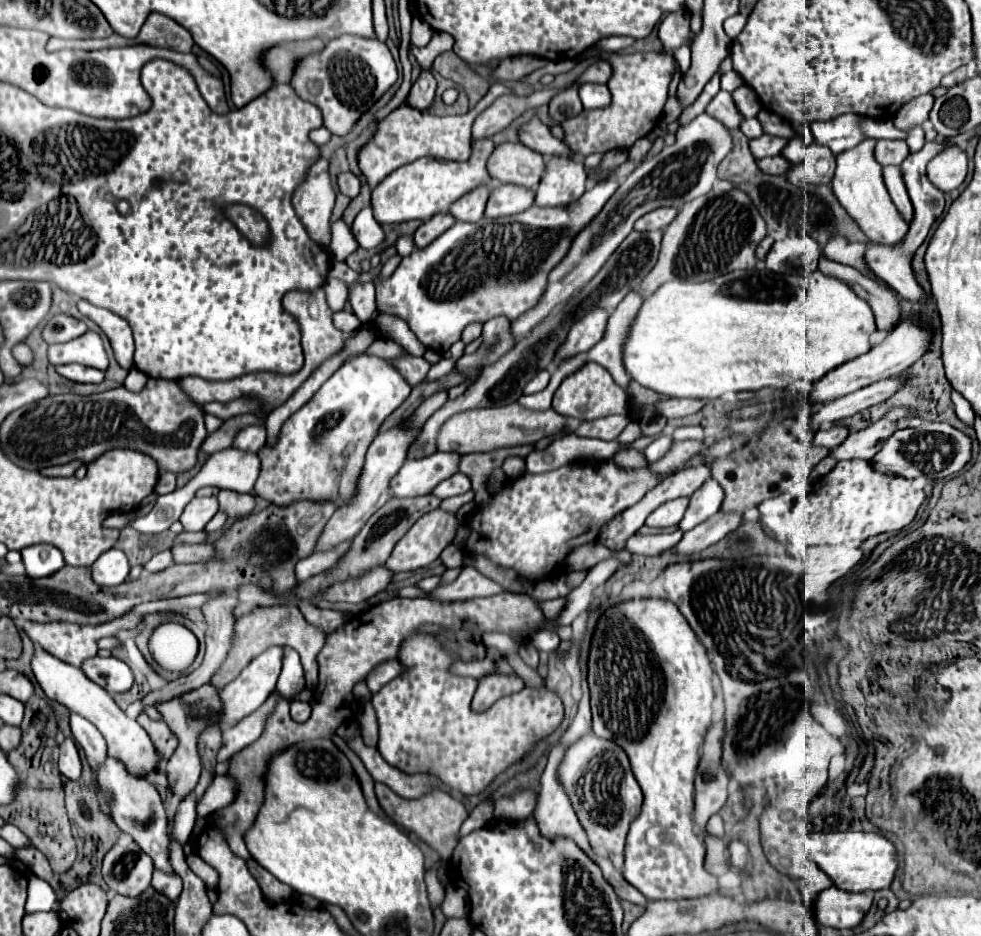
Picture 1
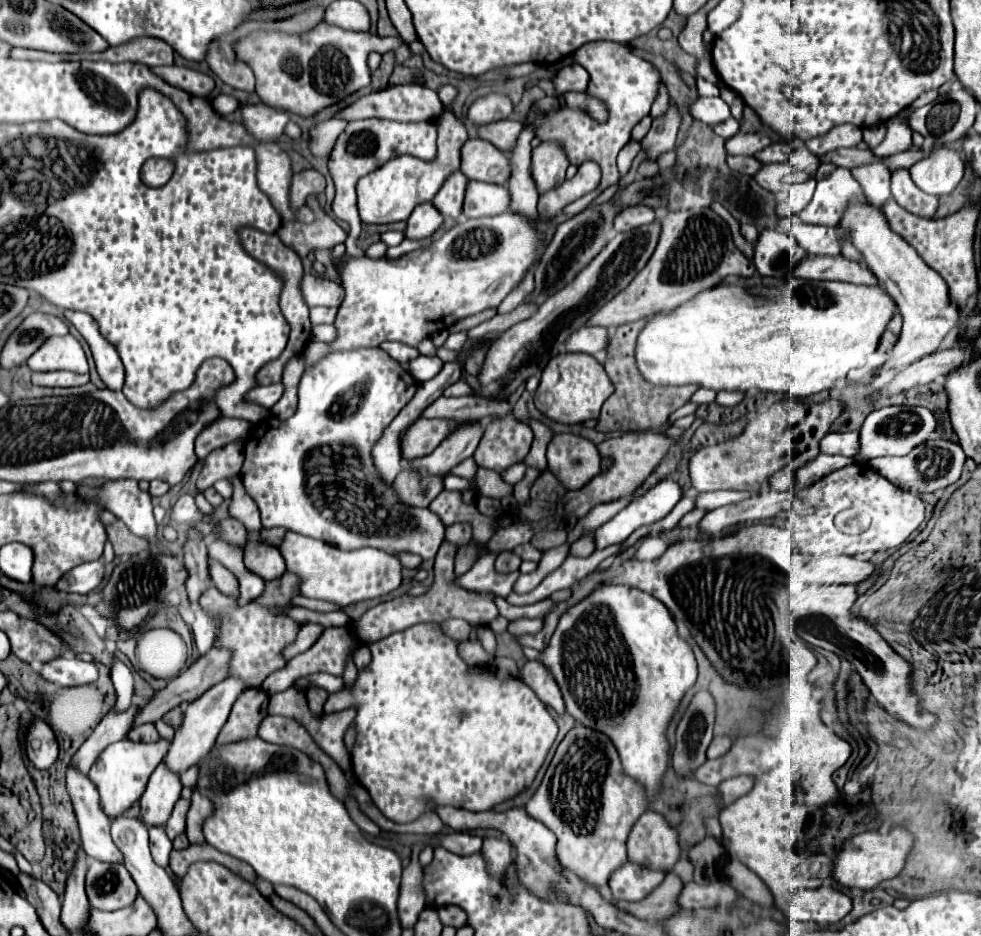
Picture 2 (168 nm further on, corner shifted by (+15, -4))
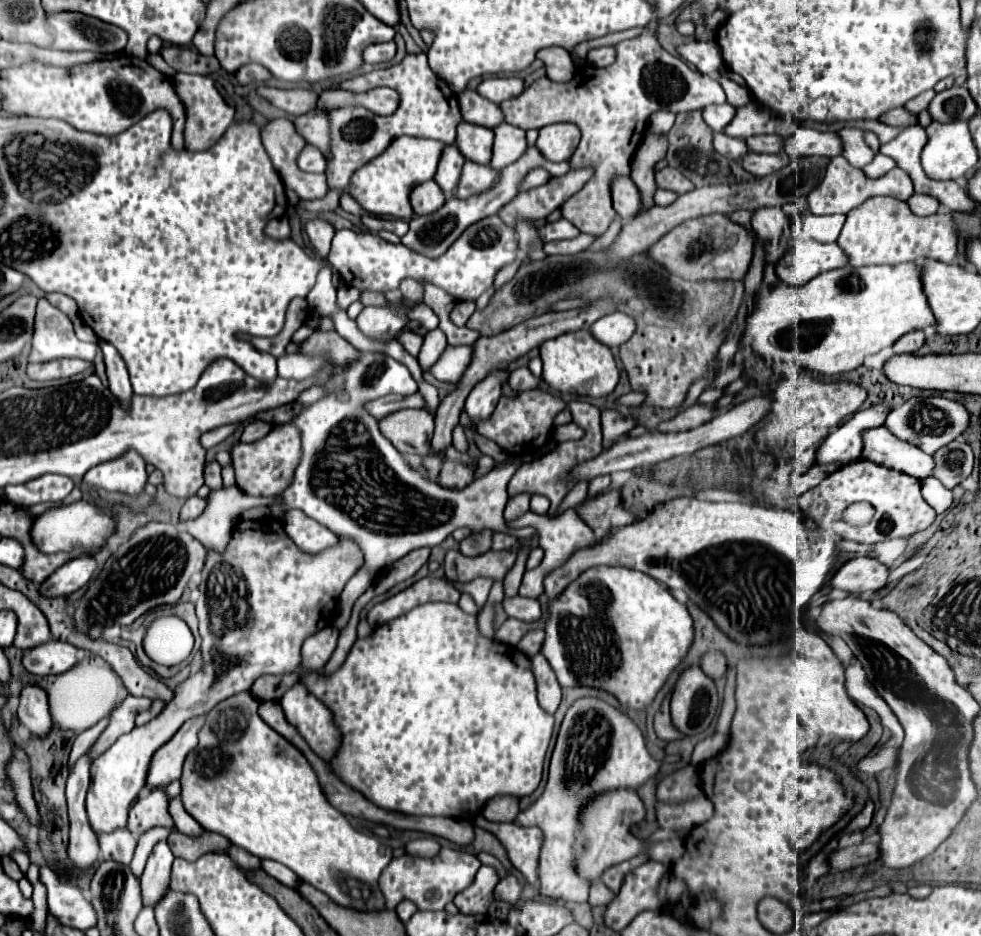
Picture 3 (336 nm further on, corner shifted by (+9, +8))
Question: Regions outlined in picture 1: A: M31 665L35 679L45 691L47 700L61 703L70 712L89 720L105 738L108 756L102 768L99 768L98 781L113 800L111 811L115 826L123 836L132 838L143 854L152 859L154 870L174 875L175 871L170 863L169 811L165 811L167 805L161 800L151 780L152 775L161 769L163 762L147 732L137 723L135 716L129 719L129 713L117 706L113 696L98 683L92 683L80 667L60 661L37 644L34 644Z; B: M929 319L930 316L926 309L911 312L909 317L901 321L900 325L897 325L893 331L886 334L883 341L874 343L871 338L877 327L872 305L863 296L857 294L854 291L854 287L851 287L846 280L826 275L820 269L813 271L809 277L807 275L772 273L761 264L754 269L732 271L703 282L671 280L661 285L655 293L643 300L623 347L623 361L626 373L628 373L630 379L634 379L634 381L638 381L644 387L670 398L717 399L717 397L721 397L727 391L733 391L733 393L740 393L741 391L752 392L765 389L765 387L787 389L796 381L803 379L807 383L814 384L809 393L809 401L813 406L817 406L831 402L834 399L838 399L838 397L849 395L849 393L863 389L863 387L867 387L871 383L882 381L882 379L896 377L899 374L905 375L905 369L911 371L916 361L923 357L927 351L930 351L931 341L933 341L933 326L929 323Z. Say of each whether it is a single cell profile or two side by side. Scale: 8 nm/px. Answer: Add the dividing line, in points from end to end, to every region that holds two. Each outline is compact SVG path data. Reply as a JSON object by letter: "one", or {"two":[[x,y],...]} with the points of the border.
{"A":{"two":[[107,756],[118,760],[134,776],[150,778]]},"B":{"two":[[873,342],[871,348],[866,353],[860,354],[837,366],[814,384]]}}

